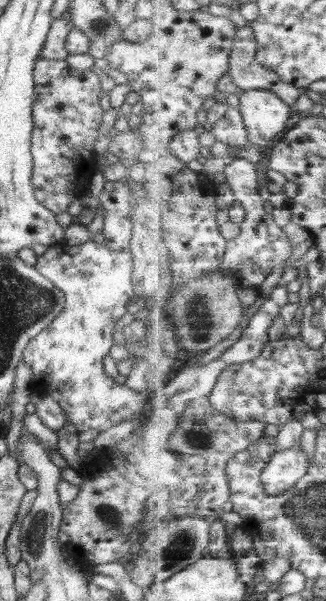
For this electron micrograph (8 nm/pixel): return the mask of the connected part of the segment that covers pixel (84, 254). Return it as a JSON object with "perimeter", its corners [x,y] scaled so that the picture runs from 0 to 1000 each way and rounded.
{"perimeter":[[[282,399],[239,409],[147,409],[135,423],[113,426],[101,446],[141,463],[196,491],[199,506],[181,521],[64,586],[64,599],[95,612],[95,656],[138,657],[169,664],[181,677],[206,689],[209,704],[224,705],[236,719],[288,715],[319,719],[337,709],[402,699],[411,705],[445,692],[454,652],[405,652],[380,641],[356,641],[316,617],[316,596],[353,562],[350,542],[383,522],[411,479],[402,469],[405,423],[396,418],[344,418],[310,404]]]}

